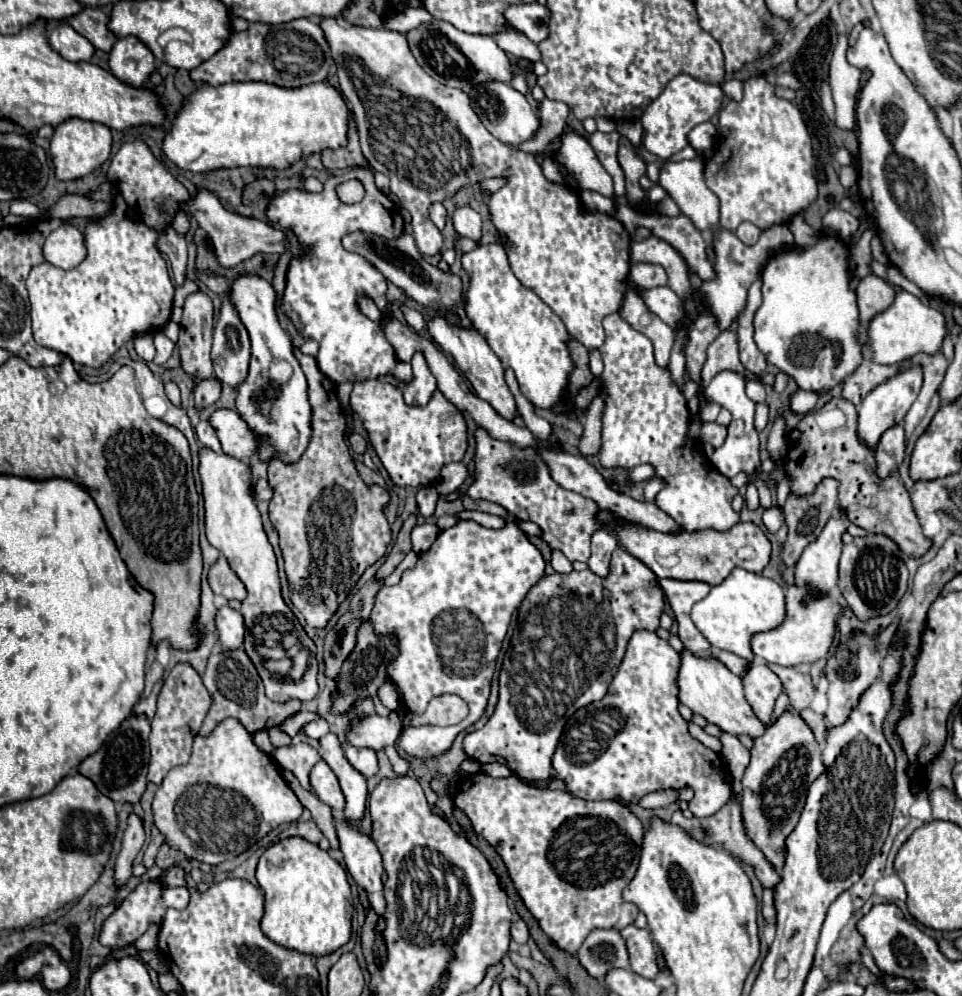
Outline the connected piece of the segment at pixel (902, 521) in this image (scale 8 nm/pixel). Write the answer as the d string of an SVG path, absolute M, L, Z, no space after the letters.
M830 399L822 411L828 409L840 409L848 423L838 429L822 429L818 425L816 413L806 413L798 425L800 439L790 447L784 469L790 479L790 495L804 497L808 493L814 493L816 485L824 477L834 477L838 481L838 503L844 513L848 513L848 521L856 527L866 529L868 533L886 535L906 553L914 557L922 557L930 549L930 539L922 535L922 527L916 519L916 513L912 509L912 501L908 491L904 489L904 483L896 473L888 475L886 479L880 479L876 473L876 459L874 449L868 449L858 439L858 413L856 407L844 399Z

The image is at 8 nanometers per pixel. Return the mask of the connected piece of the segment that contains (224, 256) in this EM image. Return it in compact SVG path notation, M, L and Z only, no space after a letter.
M198 189L196 197L192 197L184 205L184 211L192 213L198 219L200 227L208 233L212 247L214 247L214 253L216 253L216 261L226 271L238 267L240 261L246 261L256 253L264 253L264 255L278 253L280 255L288 249L288 239L286 239L286 233L282 229L276 229L268 221L262 221L262 219L246 219L246 217L240 217L240 215L226 211L220 205L218 197L206 189Z

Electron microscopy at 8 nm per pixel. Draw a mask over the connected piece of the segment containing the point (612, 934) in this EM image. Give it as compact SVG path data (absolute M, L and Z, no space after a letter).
M596 929L578 951L580 965L596 979L604 979L608 969L630 969L628 951L616 929Z

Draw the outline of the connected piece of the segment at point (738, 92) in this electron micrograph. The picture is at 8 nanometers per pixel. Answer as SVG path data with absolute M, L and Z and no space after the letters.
M728 81L728 83L722 83L722 89L724 93L730 97L730 99L740 99L742 97L742 81Z

